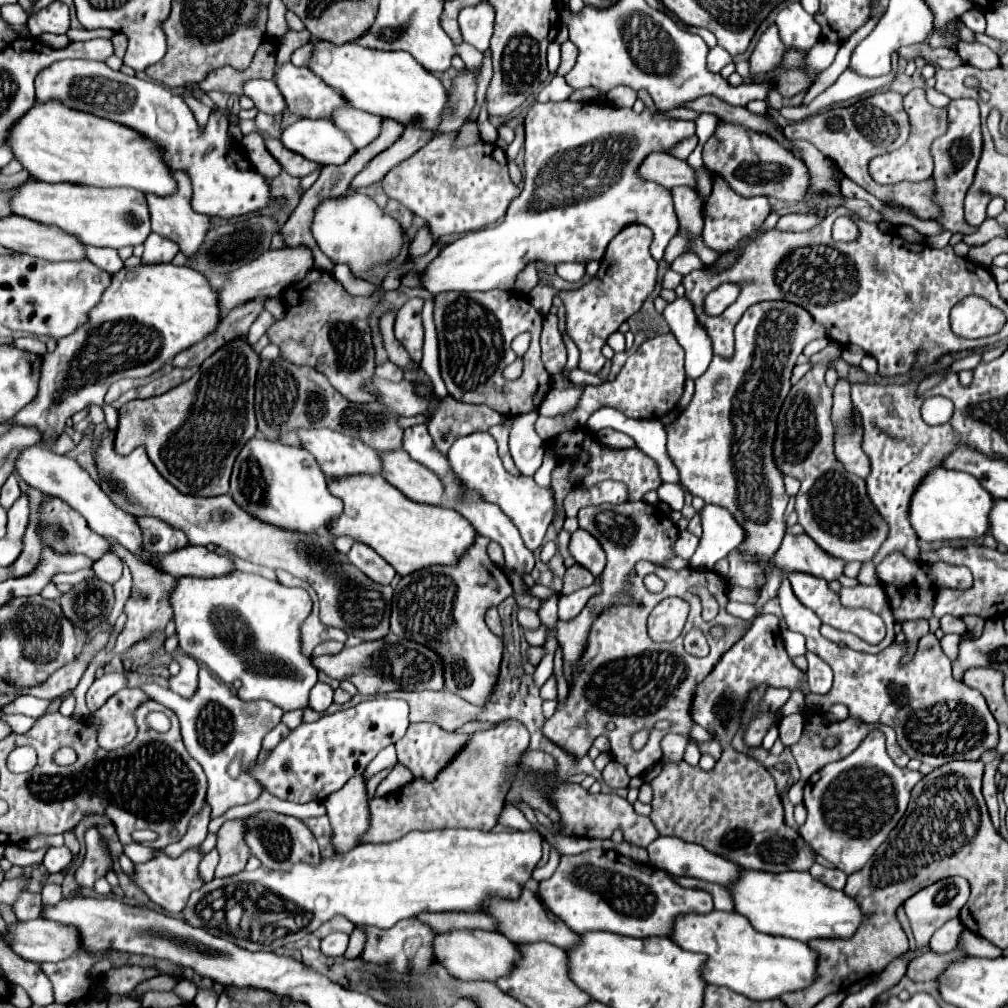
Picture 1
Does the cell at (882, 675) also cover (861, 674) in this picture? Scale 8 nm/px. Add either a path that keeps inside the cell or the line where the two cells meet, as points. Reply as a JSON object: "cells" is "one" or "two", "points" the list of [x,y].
{"cells":"one","points":[[871,678]]}

